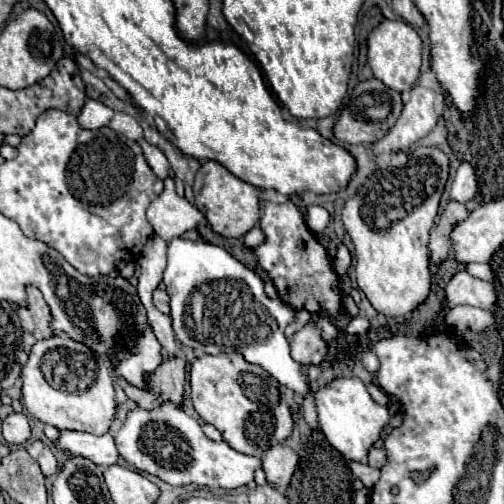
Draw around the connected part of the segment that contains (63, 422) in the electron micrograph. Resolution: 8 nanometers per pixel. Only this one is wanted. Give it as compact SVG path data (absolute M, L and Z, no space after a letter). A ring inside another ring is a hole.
M67 335L37 341L21 371L21 379L23 405L41 423L61 431L87 431L93 435L105 435L111 429L117 411L111 369L105 357L97 355L87 345L73 341Z

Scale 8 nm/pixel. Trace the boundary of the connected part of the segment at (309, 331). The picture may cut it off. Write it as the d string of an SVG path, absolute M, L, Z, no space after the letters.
M311 323L297 331L291 339L291 357L297 363L303 363L303 367L319 365L323 361L325 351L327 343L321 339L321 331Z

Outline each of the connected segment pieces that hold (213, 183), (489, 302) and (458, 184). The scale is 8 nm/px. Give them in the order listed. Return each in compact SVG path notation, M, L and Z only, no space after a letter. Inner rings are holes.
M205 161L201 165L199 173L195 175L193 191L195 191L195 205L197 205L197 209L203 211L203 215L209 221L209 227L215 233L223 235L223 237L239 239L259 221L257 189L253 185L237 179L223 165L219 165L215 161Z
M457 273L449 285L445 287L447 293L447 301L449 307L453 305L475 305L475 307L483 307L483 309L493 309L495 307L495 299L497 299L497 291L493 283L485 283L479 281L471 275Z
M461 163L451 187L451 199L459 203L467 203L477 195L477 191L479 185L475 179L475 169L471 167L471 163Z

